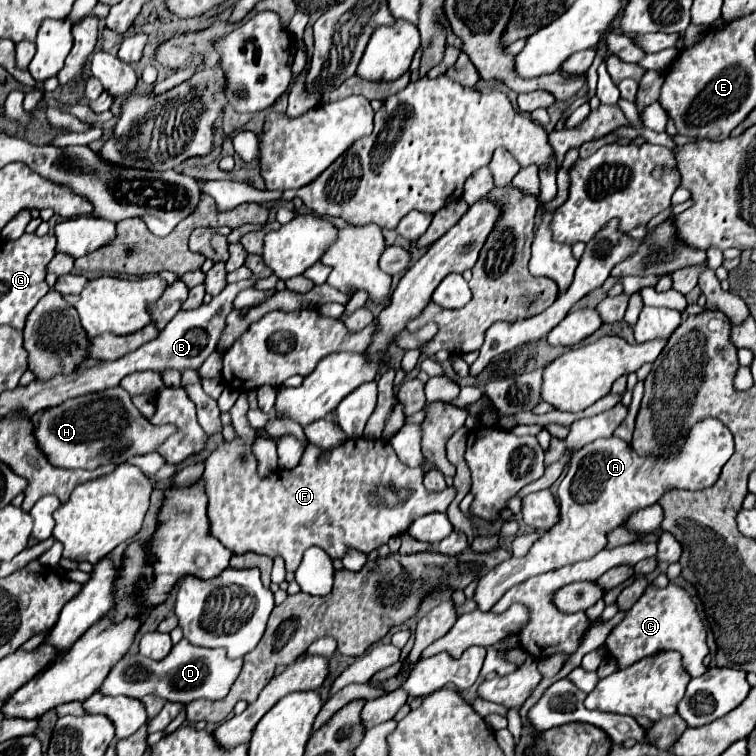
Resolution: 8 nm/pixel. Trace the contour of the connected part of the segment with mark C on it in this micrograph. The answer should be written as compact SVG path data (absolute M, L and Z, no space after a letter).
M650 584L640 596L640 600L634 604L634 608L626 612L624 620L610 632L604 648L608 656L616 662L618 670L632 666L634 662L646 656L676 650L680 652L682 666L691 678L698 678L706 672L704 665L704 658L708 654L706 628L702 624L696 604L692 602L692 596L678 584L668 584L666 588L656 588L654 584Z

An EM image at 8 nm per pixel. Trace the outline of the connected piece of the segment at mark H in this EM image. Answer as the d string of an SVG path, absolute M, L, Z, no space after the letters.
M116 386L102 392L78 396L62 402L56 408L44 410L34 424L34 440L46 460L58 468L94 470L104 464L124 464L128 458L146 454L158 448L174 432L170 426L152 426L132 404L130 394Z

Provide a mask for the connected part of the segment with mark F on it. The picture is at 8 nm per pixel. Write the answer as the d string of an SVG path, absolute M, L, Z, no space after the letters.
M240 394L240 398L230 410L236 438L232 442L222 442L206 458L206 470L202 476L206 482L206 494L210 502L210 534L216 536L232 554L254 552L270 558L280 556L284 558L286 572L296 572L302 554L310 546L322 548L332 560L342 560L348 550L370 554L382 544L388 544L392 536L404 534L416 518L432 512L446 512L448 504L456 494L454 486L446 488L444 492L426 492L422 484L422 468L408 468L406 464L402 464L390 442L382 442L382 438L352 438L330 450L322 450L320 446L310 444L310 456L304 456L302 464L298 464L294 472L274 470L266 478L260 478L256 470L258 460L252 452L252 444L258 438L258 430L250 426L246 412L248 400L246 394Z

